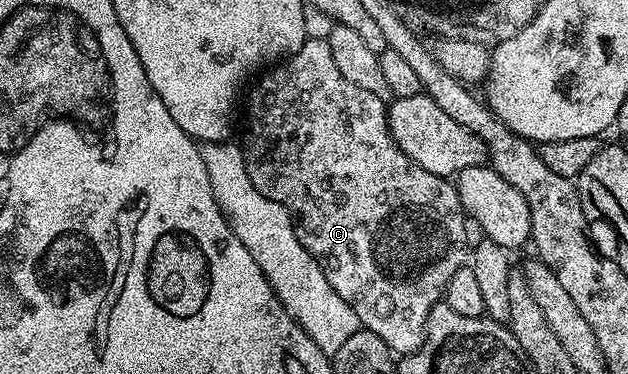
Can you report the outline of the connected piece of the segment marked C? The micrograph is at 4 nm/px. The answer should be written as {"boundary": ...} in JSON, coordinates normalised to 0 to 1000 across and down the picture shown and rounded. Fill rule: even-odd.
{"boundary":[[[489,99],[487,115],[471,142],[460,147],[459,160],[447,171],[425,184],[409,219],[411,233],[400,246],[398,275],[392,283],[393,358],[392,380],[389,377],[392,447],[395,471],[401,471],[401,492],[408,492],[408,503],[427,540],[446,545],[449,559],[462,570],[476,660],[500,693],[522,759],[535,770],[535,791],[541,791],[551,807],[551,818],[561,824],[565,853],[581,880],[599,888],[599,898],[605,898],[605,909],[618,920],[627,949],[645,952],[662,941],[678,906],[678,858],[688,824],[694,810],[705,805],[710,765],[720,749],[720,738],[726,738],[732,714],[744,709],[745,701],[745,660],[739,631],[742,575],[736,570],[728,495],[715,476],[702,476],[680,460],[669,449],[669,439],[643,417],[643,406],[621,361],[621,334],[615,318],[616,275],[605,257],[586,246],[586,235],[567,235],[561,214],[548,214],[541,182],[535,182],[535,158],[529,152],[529,128],[518,99]]]}

